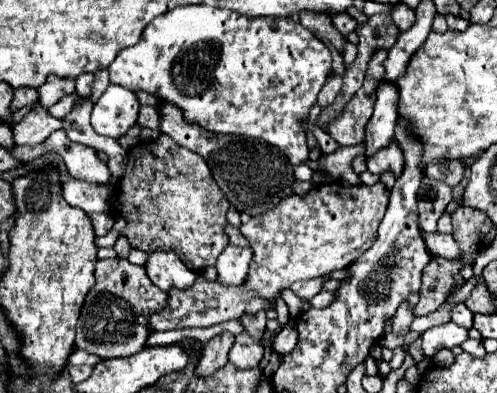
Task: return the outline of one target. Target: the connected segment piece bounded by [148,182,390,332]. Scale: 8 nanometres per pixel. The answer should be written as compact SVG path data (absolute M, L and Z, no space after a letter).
M338 182L330 184L318 184L312 186L308 194L304 196L288 196L284 198L276 208L250 218L246 224L240 226L240 232L250 242L250 248L254 252L252 264L248 270L246 280L240 286L226 286L218 280L208 282L202 276L196 276L196 282L190 288L168 290L168 302L162 310L148 316L148 330L154 332L166 332L166 330L182 330L182 328L194 328L194 326L214 326L226 320L236 320L240 316L258 314L260 310L270 310L276 306L276 300L280 298L282 290L290 288L298 280L310 280L316 276L328 276L330 272L338 268L348 268L362 252L366 252L376 240L378 224L384 218L384 212L388 208L388 196L390 192L384 188L382 182L374 186L340 186Z

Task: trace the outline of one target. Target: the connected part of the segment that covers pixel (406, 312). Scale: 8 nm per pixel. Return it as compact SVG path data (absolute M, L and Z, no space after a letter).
M414 294L414 296L406 298L406 300L400 304L398 312L394 314L394 322L396 322L396 324L392 324L392 328L394 328L394 334L406 334L406 332L408 332L408 326L410 326L415 318L412 308L416 306L418 300L418 294Z

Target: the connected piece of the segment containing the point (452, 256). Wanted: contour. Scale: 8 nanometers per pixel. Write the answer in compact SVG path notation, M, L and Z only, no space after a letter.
M432 232L432 234L424 234L424 240L426 240L428 248L438 256L442 256L446 260L458 260L460 258L460 250L456 246L456 240L450 234Z

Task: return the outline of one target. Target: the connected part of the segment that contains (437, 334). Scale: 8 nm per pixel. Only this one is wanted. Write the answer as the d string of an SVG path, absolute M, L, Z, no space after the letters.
M446 322L442 326L434 326L422 334L422 352L424 360L432 360L434 354L442 348L454 348L460 346L468 336L468 330L460 328L458 324Z

